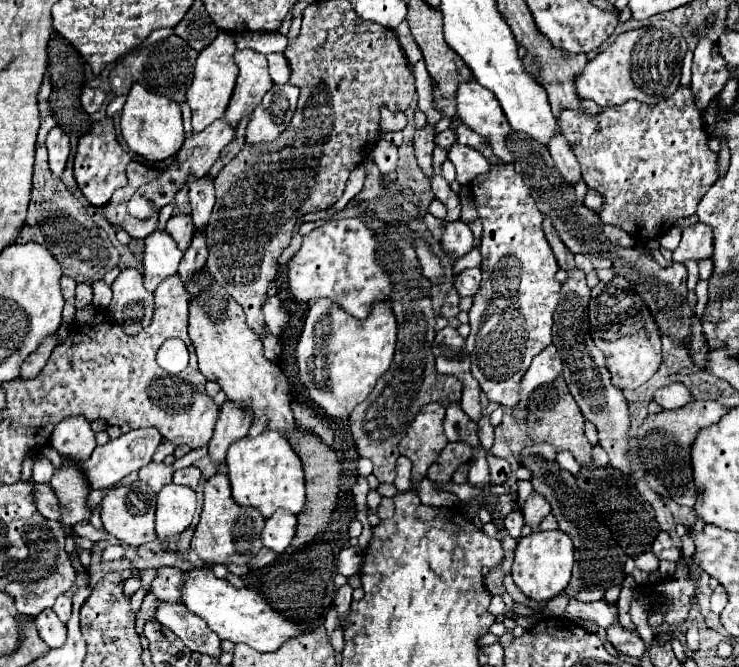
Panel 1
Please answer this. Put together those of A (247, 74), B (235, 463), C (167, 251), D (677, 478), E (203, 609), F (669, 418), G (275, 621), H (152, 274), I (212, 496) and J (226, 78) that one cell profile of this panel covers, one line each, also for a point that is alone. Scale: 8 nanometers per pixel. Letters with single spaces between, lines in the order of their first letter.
A
B
C H
D F
E G
I
J

